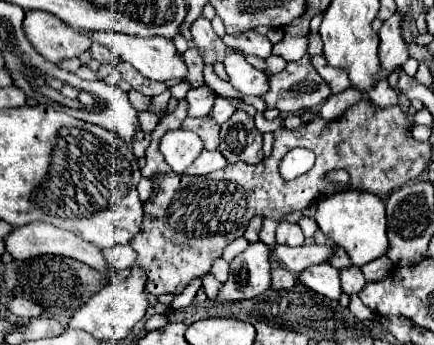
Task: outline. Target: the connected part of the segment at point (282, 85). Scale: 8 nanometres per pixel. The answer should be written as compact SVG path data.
M310 31L306 37L310 39L306 55L302 59L294 61L294 63L288 63L288 67L282 73L276 73L276 75L270 77L270 91L262 97L270 109L280 109L280 111L310 109L310 107L316 107L316 105L324 103L332 95L332 91L330 91L328 85L324 89L318 89L320 75L314 71L314 67L310 63L310 59L314 55L322 55L322 39L318 39L318 33L314 33L314 31Z

